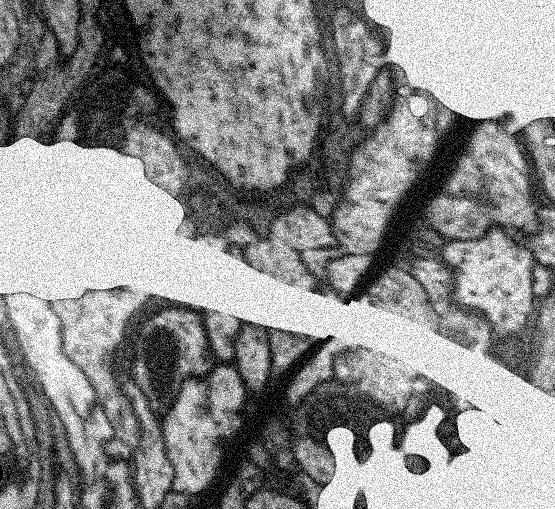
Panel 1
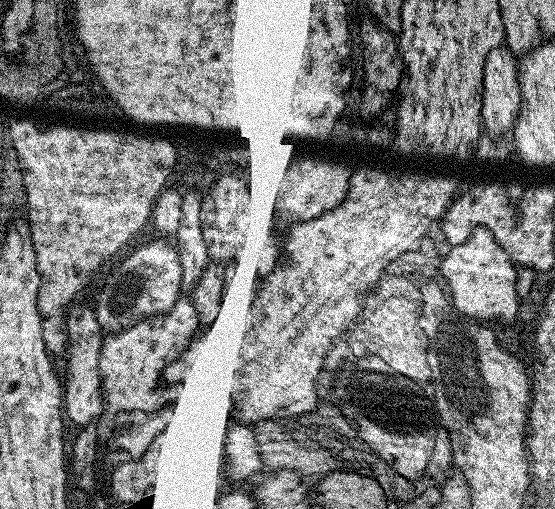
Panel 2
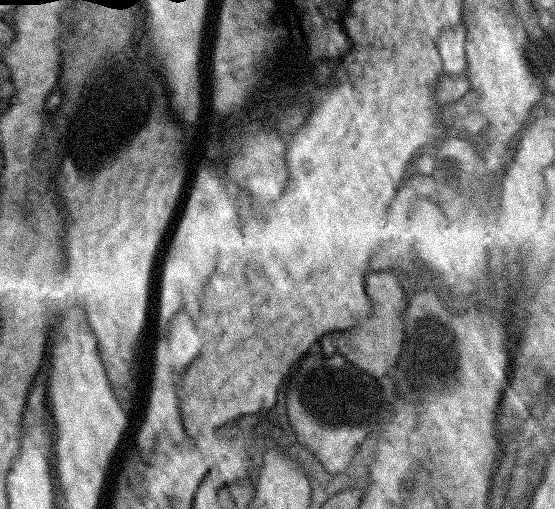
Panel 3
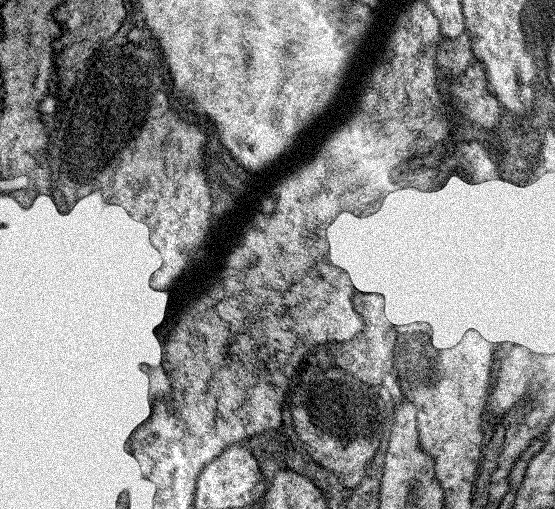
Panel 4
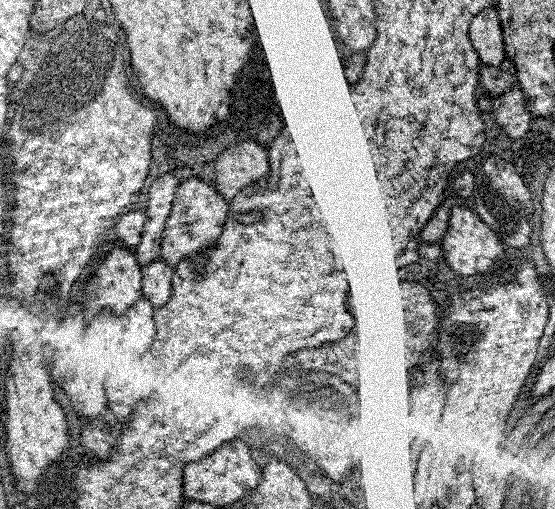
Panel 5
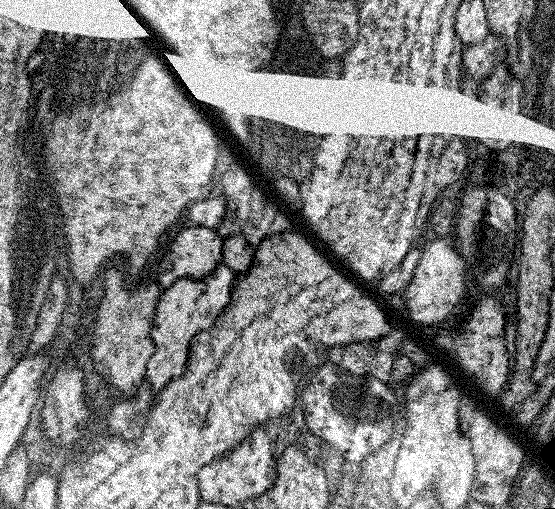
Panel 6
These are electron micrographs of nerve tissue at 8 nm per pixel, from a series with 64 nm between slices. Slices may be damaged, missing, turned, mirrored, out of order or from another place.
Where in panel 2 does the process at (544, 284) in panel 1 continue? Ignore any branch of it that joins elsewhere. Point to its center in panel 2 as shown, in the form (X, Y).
(525, 278)

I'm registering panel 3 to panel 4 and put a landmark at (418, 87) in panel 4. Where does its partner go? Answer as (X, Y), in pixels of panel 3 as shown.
(423, 106)

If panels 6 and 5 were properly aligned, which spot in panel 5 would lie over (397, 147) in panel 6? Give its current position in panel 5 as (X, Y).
(424, 100)

